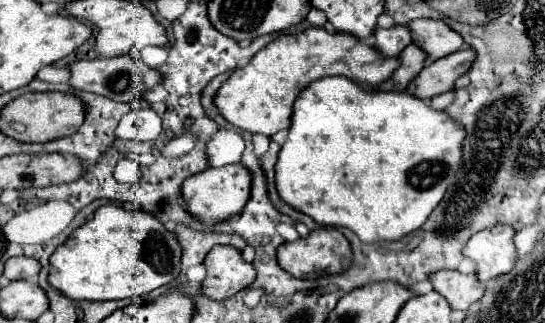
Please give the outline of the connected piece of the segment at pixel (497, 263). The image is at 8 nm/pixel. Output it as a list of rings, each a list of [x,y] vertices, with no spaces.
[[[497,224],[487,228],[465,244],[463,254],[477,262],[477,278],[487,282],[499,274],[507,274],[517,260],[515,228]]]

